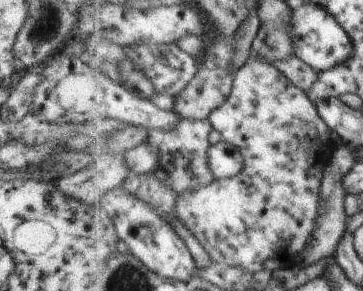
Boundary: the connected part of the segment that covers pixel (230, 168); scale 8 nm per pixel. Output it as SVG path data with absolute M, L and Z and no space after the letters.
M228 141L210 146L208 164L212 174L218 178L231 178L244 170L244 156Z

